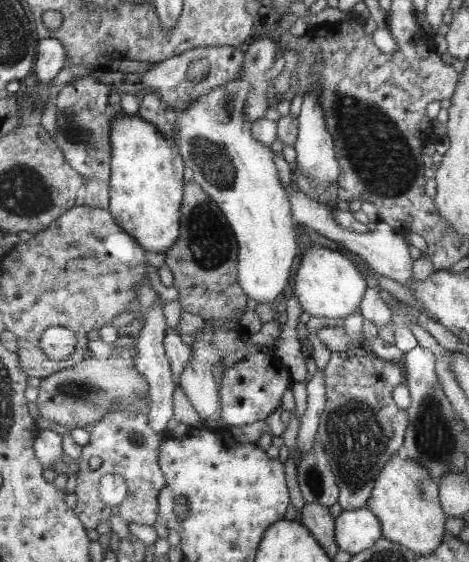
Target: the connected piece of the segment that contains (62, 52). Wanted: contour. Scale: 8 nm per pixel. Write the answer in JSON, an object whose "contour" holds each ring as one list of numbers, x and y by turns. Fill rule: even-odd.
{"contour":[[42,39,39,47,39,60,36,62,38,81,53,82,69,62,69,53,62,40]]}

